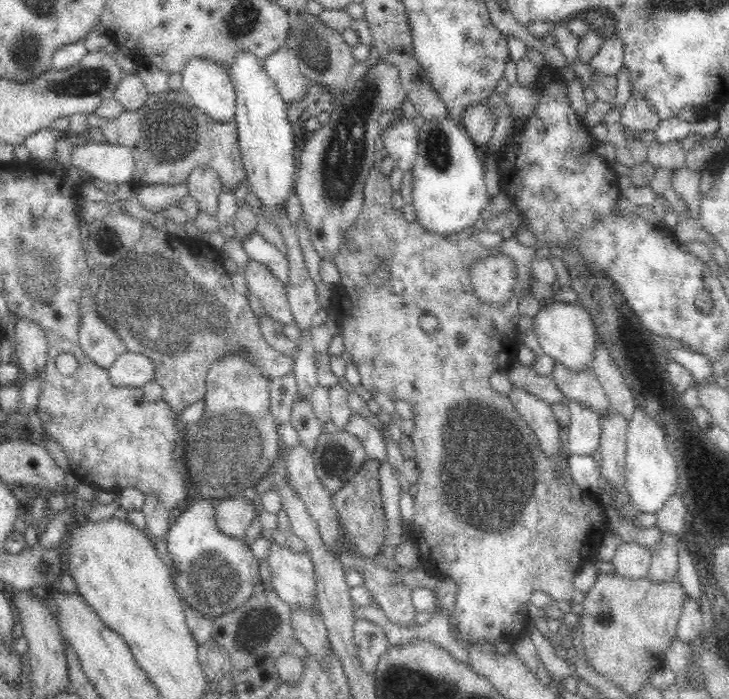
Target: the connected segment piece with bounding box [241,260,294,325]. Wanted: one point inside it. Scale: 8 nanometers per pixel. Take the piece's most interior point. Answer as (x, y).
(261, 283)

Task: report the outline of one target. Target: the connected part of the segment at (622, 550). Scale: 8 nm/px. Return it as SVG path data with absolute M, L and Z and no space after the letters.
M623 542L611 561L614 572L622 577L646 577L651 563L651 550L636 542Z

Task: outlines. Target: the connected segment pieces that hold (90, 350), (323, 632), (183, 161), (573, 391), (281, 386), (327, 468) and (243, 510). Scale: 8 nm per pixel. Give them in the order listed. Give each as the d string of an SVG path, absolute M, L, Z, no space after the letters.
M93 309L86 313L78 328L78 344L88 358L102 368L110 368L118 356L126 354L122 337Z
M299 606L292 607L292 629L302 646L319 664L330 654L328 631L320 614L312 614L309 610L302 610Z
M182 88L149 95L142 108L123 110L116 118L106 120L95 112L87 117L90 128L98 127L110 140L130 149L135 162L131 182L137 187L186 183L196 166L209 166L227 190L235 190L246 179L235 121L219 123L212 120L196 107Z
M555 363L551 376L563 393L565 401L582 402L601 418L611 409L607 393L591 368L572 370L560 363Z
M291 371L282 378L270 379L269 396L276 427L291 423L292 408L298 396L295 374Z
M325 431L318 440L313 459L318 480L331 491L336 484L352 480L368 460L360 440L345 431L332 434Z
M242 496L228 497L214 502L216 523L223 534L242 539L252 526L254 520L254 504Z

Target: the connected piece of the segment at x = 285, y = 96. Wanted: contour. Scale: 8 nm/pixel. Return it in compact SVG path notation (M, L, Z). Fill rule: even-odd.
M287 46L270 54L263 61L263 68L270 80L274 81L285 106L300 102L314 83L302 75L296 54Z

